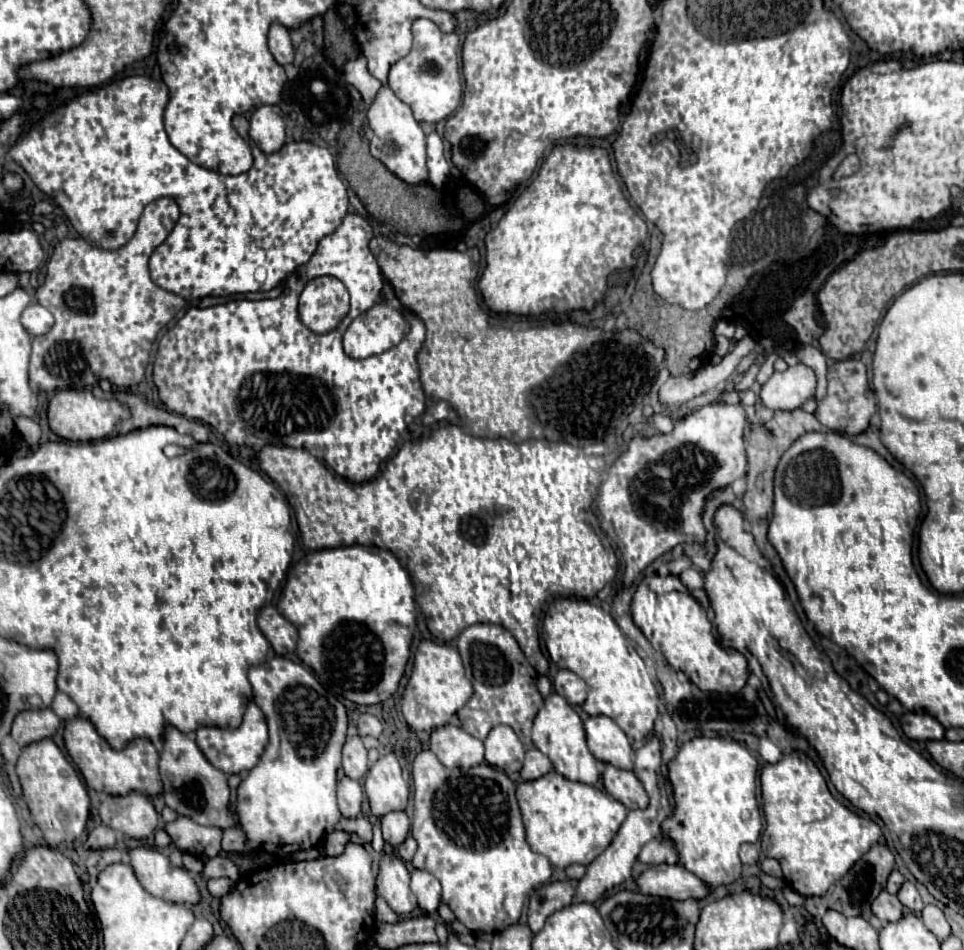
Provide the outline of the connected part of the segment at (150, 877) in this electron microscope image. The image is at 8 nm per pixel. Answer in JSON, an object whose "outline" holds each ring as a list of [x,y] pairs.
{"outline":[[[153,848],[129,850],[131,866],[141,886],[155,898],[195,906],[199,904],[199,888],[187,870],[173,868],[169,858]]]}

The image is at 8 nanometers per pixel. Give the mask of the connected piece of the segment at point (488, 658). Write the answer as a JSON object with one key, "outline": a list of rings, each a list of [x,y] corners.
{"outline":[[[473,624],[457,638],[457,650],[465,666],[465,676],[473,686],[473,696],[457,712],[463,730],[485,740],[493,726],[507,724],[515,730],[523,746],[531,748],[531,726],[535,714],[543,706],[543,696],[535,686],[535,670],[525,660],[511,632],[499,624]]]}

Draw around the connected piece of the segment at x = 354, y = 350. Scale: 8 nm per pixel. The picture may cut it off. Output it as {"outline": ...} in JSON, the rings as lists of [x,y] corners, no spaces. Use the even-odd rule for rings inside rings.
{"outline":[[[383,280],[383,298],[381,298],[381,302],[373,304],[367,312],[357,316],[351,322],[351,326],[347,328],[345,338],[343,338],[345,352],[353,358],[367,358],[367,356],[381,354],[381,352],[397,346],[403,340],[403,336],[409,332],[409,322],[407,322],[407,318],[403,316],[401,310],[403,310],[403,306],[401,306],[399,298],[395,296],[389,282]]]}

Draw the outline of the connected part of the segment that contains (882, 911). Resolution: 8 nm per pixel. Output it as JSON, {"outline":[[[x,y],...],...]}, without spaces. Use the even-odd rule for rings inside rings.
{"outline":[[[881,890],[881,894],[871,902],[871,912],[883,922],[897,922],[903,916],[903,906],[897,896]]]}

